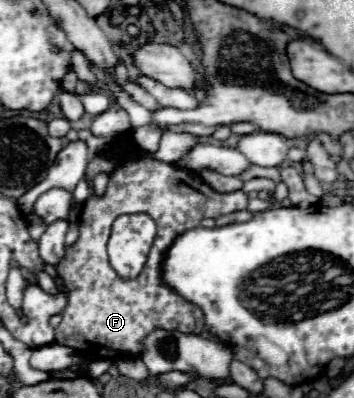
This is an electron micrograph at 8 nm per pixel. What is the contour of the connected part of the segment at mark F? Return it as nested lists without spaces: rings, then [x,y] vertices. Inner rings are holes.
[[[148,157],[124,163],[112,173],[104,197],[92,195],[84,201],[78,219],[80,239],[74,247],[66,249],[64,259],[56,267],[70,295],[62,323],[56,327],[56,343],[76,349],[86,359],[114,361],[120,357],[140,355],[140,349],[144,349],[144,337],[148,337],[152,329],[192,333],[196,323],[194,305],[170,287],[160,285],[160,263],[164,251],[180,233],[198,227],[202,219],[218,219],[220,215],[242,211],[246,205],[248,195],[244,191],[218,193],[204,181],[196,179],[194,173],[176,165]],[[122,213],[148,213],[158,225],[158,235],[144,269],[130,281],[116,277],[106,253],[110,227]]]

